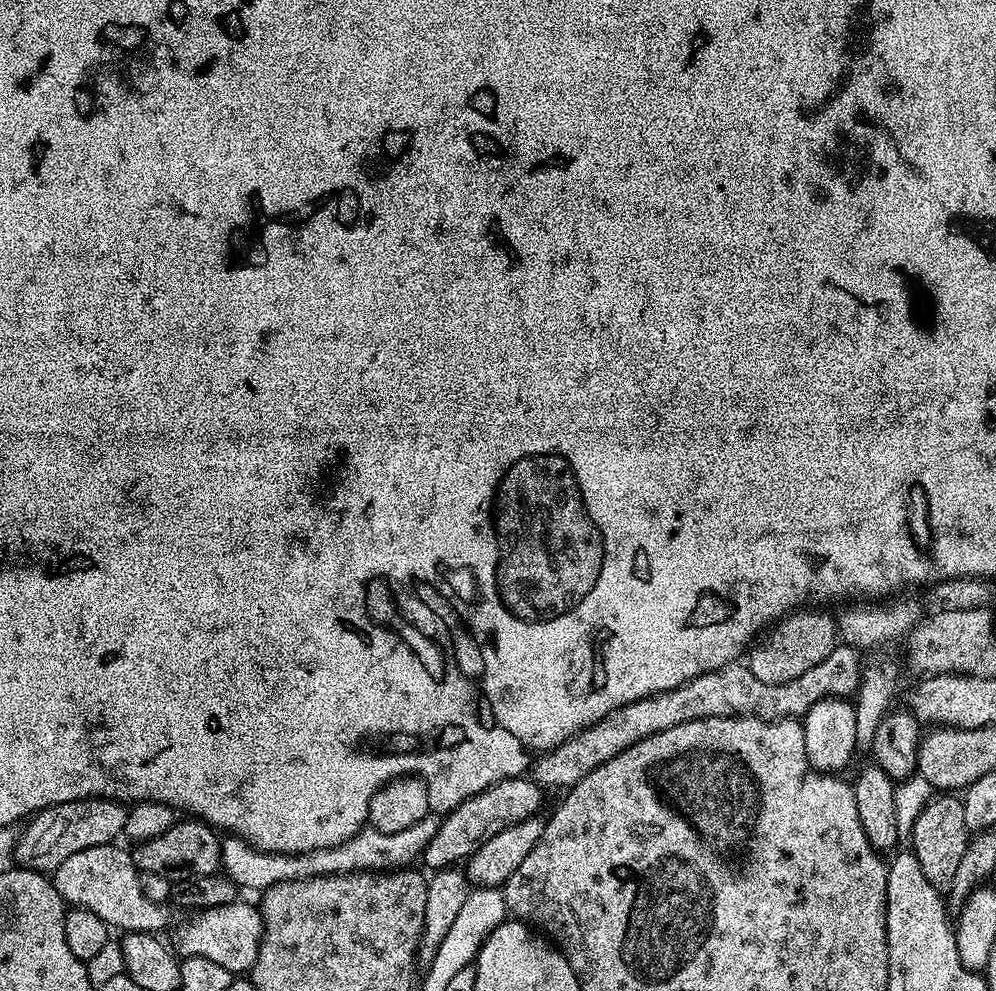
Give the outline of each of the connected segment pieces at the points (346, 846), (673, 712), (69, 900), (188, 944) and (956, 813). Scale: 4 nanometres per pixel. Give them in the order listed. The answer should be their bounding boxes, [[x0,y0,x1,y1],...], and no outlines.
[[220,814,441,890],[531,646,862,790],[51,842,173,934],[174,902,264,974],[910,794,969,890]]

